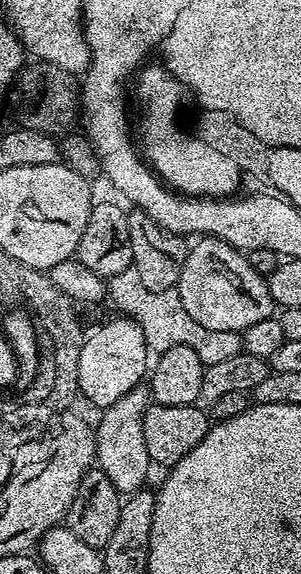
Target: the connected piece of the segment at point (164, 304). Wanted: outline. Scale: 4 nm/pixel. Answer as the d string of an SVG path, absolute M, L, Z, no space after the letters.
M130 269L123 275L108 280L107 299L117 307L126 307L128 314L143 329L143 337L147 341L150 352L160 353L187 345L199 353L199 361L206 367L219 365L219 361L227 361L231 357L242 354L241 335L236 331L216 331L207 329L207 325L199 325L187 309L183 309L183 301L179 301L179 293L172 291L152 291L146 289L143 281L139 281L137 272Z

